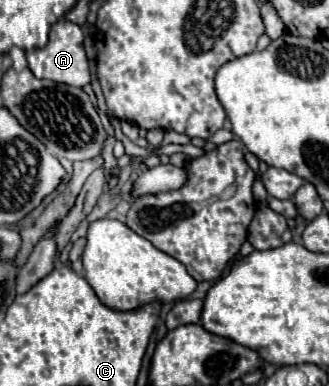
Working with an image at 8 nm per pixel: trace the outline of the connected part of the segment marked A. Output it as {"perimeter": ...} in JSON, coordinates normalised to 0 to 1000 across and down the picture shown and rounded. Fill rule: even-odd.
{"perimeter":[[[179,49],[155,70],[143,122],[82,132],[82,158],[88,158],[88,179],[119,205],[155,205],[155,210],[179,210],[179,215],[222,220],[222,225],[252,225],[271,215],[277,189],[271,189],[264,142],[252,127],[252,80],[240,65],[228,65],[204,49]]]}

